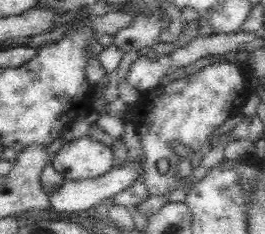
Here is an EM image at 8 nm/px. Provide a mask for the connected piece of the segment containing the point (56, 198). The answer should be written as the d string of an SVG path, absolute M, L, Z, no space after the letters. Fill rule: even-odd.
M125 120L123 123L123 135L121 139L126 145L126 150L128 153L128 159L125 165L116 168L113 167L99 175L99 177L93 177L93 179L69 179L65 177L63 183L59 183L57 189L51 189L51 191L44 191L51 202L51 208L55 212L65 213L75 213L78 211L80 213L88 213L92 211L99 201L103 201L107 198L114 197L120 191L127 189L141 173L143 174L143 150L141 150L141 142L139 142L138 133L134 129L132 121Z

